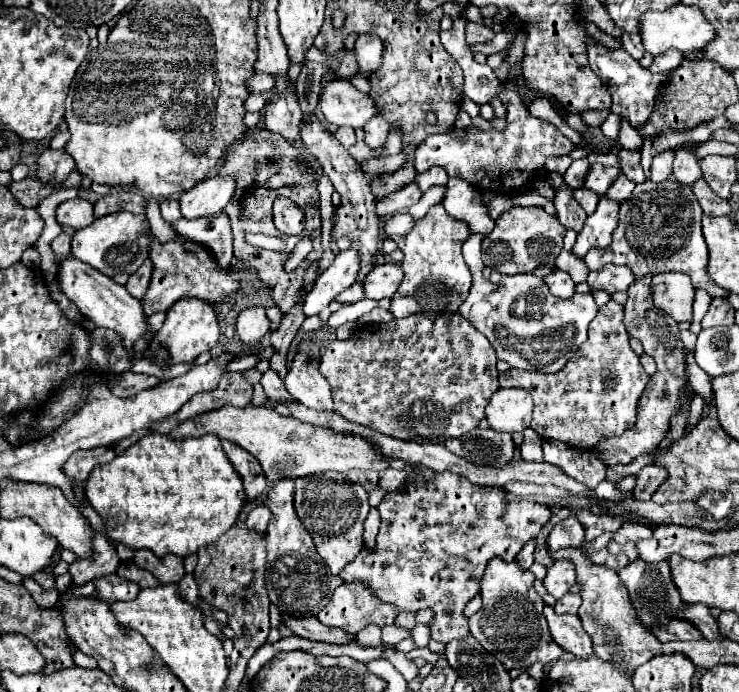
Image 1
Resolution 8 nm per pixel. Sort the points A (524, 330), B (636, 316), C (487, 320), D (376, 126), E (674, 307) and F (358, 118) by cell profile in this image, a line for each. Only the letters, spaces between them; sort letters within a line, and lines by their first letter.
A C
B
D
E
F

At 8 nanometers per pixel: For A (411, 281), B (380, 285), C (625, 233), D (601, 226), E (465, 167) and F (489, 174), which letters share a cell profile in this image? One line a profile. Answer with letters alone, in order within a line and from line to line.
A
B
C
D
E F

